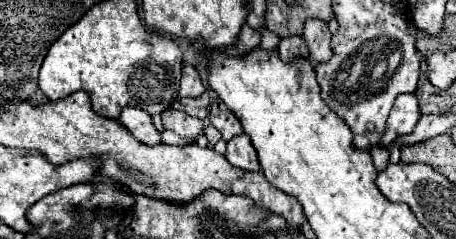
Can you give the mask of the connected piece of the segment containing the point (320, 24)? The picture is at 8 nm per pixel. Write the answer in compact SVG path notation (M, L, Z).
M307 18L303 38L309 46L309 60L311 64L327 62L331 58L331 32L323 20Z

